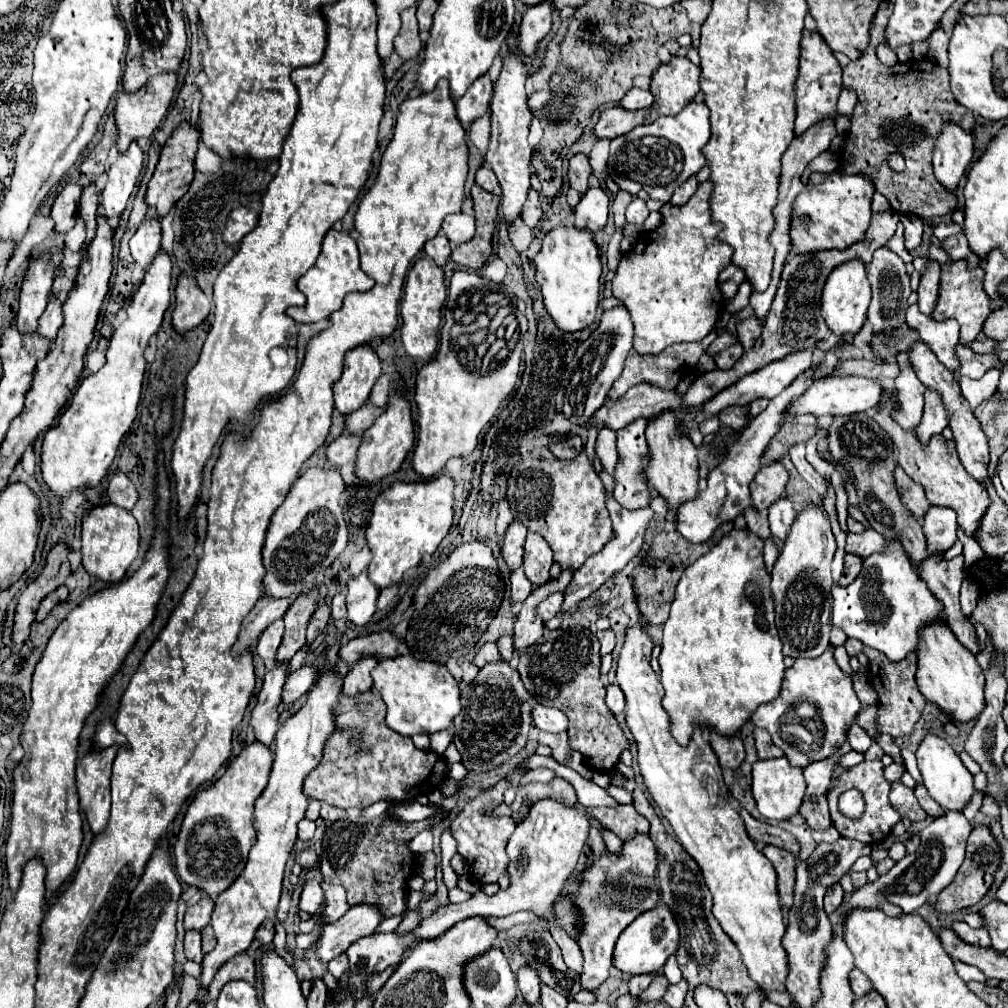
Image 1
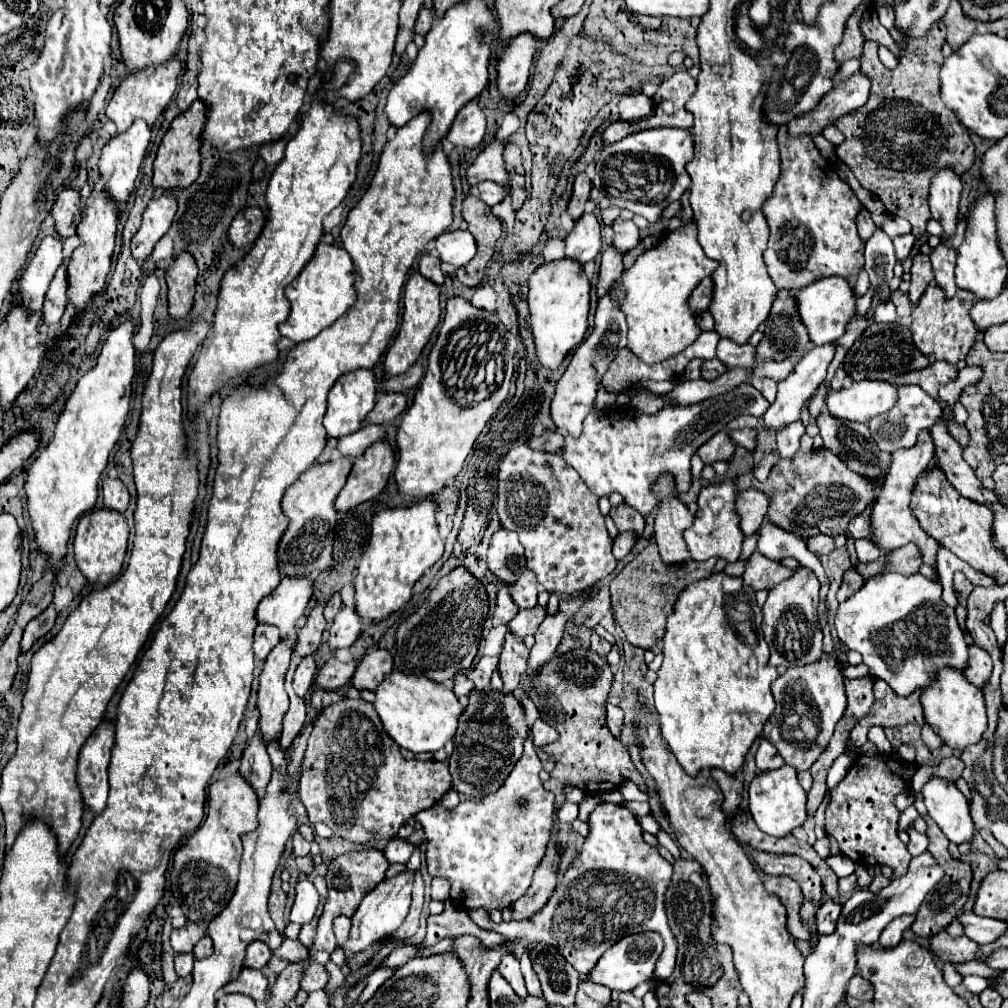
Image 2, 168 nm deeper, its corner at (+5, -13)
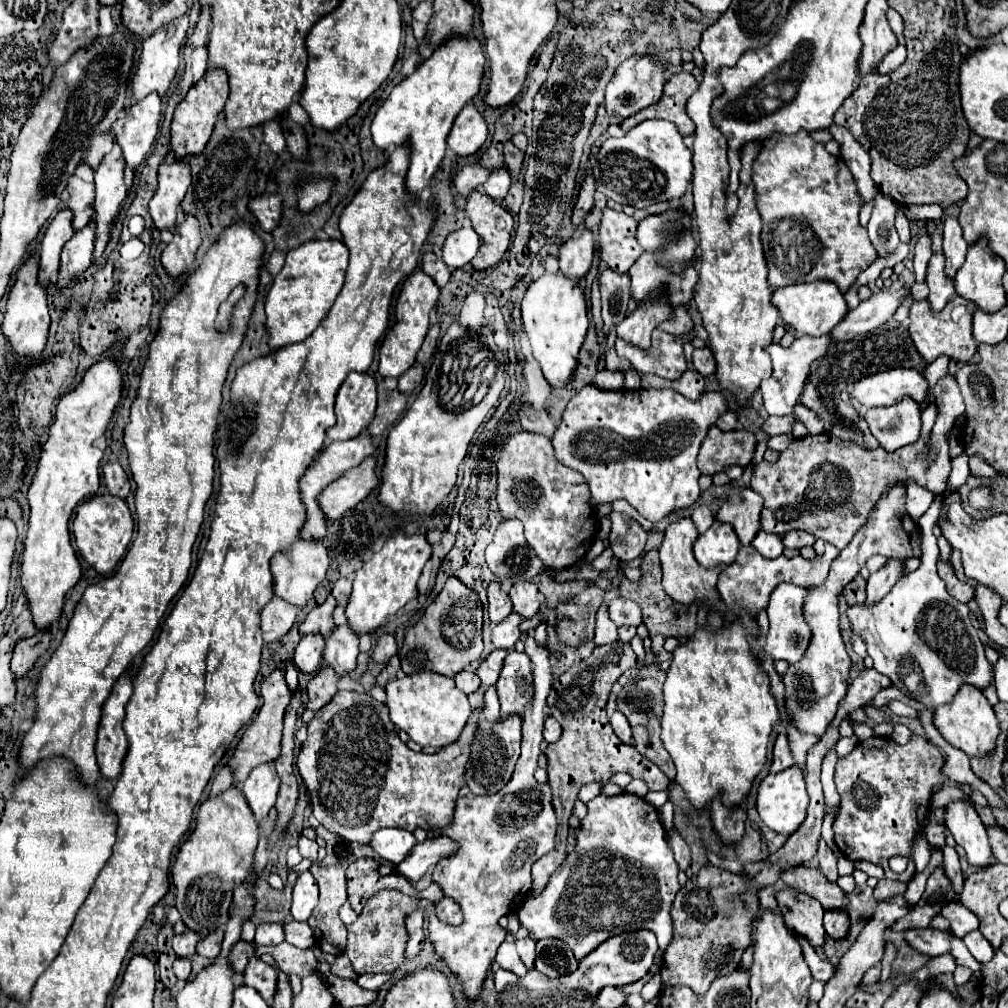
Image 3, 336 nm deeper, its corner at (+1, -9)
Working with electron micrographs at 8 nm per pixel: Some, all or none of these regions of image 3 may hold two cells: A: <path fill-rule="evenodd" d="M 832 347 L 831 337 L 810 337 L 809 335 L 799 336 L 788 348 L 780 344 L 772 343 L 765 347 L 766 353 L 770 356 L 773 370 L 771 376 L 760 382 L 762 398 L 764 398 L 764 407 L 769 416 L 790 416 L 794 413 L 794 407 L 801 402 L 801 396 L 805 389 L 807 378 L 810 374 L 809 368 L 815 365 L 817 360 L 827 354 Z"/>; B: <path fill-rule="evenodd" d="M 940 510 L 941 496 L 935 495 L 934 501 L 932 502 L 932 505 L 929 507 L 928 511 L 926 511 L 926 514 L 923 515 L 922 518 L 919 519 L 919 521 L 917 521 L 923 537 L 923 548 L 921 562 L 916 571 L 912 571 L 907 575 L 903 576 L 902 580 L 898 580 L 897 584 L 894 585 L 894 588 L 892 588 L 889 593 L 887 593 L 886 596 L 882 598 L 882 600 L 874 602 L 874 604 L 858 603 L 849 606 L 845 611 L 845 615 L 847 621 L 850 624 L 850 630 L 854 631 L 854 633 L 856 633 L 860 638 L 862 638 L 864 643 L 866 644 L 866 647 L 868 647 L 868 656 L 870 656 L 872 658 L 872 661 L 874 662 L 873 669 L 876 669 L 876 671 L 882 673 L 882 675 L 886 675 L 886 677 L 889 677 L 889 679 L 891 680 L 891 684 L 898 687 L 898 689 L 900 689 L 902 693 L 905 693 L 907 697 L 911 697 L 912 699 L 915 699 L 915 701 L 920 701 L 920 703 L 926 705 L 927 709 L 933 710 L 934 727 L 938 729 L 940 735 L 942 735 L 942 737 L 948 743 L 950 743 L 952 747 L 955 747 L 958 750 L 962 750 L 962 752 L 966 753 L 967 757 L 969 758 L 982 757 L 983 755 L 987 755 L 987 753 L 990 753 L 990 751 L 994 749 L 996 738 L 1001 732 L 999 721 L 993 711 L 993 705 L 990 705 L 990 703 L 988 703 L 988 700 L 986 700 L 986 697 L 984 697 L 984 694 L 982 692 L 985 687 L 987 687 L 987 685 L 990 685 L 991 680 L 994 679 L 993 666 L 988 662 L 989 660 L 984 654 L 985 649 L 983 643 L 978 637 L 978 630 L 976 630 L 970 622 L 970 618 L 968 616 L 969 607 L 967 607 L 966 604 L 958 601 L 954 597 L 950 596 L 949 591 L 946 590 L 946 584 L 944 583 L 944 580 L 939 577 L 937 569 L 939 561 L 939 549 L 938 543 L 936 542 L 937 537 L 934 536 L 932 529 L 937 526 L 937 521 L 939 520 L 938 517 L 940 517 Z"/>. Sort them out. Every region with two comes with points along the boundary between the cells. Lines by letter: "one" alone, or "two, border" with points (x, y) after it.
A: one
B: two, border (981, 691), (973, 684), (964, 683), (950, 700), (939, 704), (933, 710)

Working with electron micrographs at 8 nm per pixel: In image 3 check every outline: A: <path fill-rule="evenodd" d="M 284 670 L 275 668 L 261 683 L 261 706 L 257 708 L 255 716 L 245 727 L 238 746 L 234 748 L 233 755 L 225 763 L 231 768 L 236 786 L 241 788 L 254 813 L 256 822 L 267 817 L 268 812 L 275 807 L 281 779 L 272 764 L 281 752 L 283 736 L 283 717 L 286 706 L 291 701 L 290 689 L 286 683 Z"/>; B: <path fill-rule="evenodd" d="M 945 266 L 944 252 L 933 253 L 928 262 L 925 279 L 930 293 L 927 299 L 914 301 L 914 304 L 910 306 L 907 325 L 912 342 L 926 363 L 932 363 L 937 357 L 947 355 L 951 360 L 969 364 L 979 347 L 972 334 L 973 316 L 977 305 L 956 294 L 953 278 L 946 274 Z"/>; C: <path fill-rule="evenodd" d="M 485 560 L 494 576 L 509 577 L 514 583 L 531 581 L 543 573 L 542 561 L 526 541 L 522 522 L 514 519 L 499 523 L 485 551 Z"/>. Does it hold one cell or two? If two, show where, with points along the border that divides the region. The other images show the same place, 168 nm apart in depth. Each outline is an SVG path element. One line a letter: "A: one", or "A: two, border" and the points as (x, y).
A: two, border (271, 763), (264, 762), (258, 764), (243, 780), (240, 787)
B: two, border (955, 293), (940, 310), (933, 310), (929, 305), (928, 298)
C: one

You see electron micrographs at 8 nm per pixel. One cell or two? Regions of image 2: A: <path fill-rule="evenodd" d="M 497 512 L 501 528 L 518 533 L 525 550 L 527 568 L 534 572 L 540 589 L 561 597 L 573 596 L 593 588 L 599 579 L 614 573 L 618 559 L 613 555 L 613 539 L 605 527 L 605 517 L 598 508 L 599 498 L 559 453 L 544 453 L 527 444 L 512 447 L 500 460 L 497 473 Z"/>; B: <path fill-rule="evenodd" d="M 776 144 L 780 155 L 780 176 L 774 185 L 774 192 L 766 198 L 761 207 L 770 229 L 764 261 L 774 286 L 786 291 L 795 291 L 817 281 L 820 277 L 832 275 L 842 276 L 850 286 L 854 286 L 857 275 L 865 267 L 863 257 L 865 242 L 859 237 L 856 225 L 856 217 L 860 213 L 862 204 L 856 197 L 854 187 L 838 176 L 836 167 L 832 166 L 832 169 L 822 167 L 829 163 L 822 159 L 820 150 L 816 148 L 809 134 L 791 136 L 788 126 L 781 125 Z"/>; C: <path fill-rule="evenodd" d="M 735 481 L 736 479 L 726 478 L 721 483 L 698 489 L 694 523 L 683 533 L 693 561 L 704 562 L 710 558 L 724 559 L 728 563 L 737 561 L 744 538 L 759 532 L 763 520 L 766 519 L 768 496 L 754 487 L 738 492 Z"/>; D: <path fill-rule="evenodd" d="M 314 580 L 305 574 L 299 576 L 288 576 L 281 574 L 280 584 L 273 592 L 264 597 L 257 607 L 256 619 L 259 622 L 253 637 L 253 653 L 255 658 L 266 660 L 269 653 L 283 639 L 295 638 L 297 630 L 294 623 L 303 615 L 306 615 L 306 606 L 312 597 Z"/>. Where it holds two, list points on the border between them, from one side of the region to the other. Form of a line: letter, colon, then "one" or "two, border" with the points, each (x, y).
A: one
B: one
C: two, border (739, 492), (735, 497), (733, 510), (738, 517), (739, 529), (745, 536)
D: two, border (259, 623), (273, 624), (279, 631), (281, 639)

